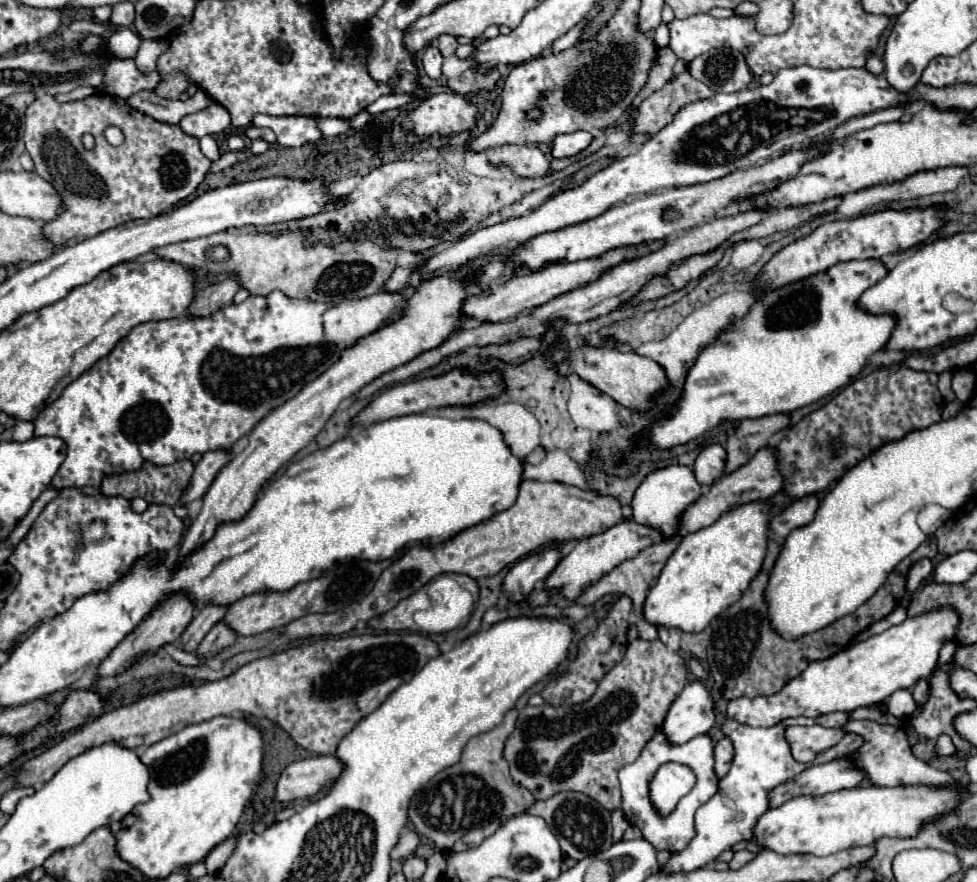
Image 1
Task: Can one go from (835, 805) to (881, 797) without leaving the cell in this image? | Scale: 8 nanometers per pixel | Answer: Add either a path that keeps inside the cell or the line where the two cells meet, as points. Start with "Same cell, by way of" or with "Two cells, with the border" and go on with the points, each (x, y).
Same cell, by way of (858, 797)

